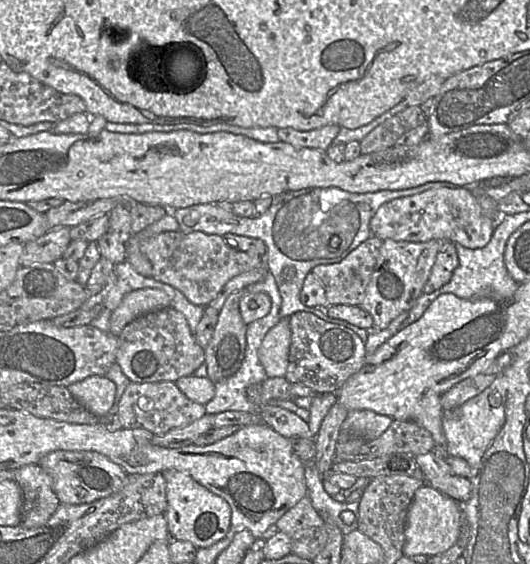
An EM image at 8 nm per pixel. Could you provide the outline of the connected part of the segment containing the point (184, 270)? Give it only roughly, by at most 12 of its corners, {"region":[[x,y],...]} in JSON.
{"region":[[163,232],[140,248],[153,279],[208,306],[264,256],[222,236]]}

